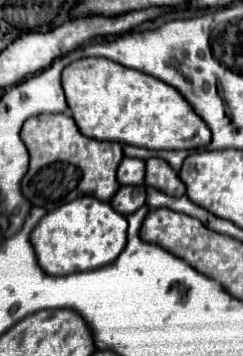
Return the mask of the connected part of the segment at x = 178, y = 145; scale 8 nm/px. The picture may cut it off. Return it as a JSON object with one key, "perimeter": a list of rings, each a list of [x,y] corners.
{"perimeter":[[[86,57],[62,71],[62,89],[82,135],[146,149],[200,149],[210,143],[210,129],[186,99],[170,85],[110,59]]]}

